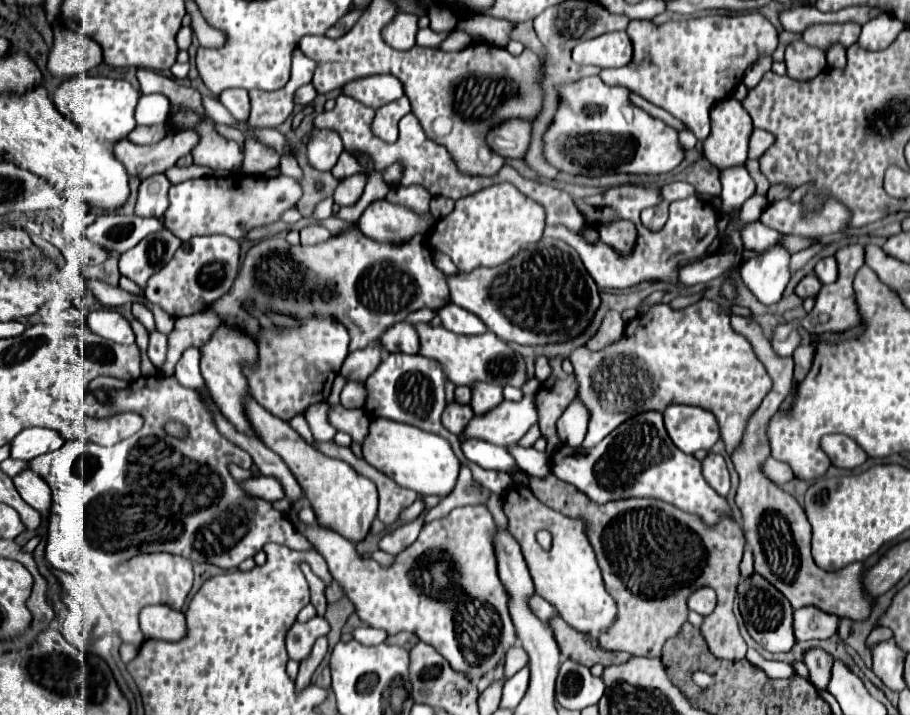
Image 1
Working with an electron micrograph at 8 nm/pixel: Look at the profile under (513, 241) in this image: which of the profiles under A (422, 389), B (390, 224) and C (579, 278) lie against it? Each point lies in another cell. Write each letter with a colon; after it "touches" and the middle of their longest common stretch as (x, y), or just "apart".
A: apart
B: touches (430, 228)
C: touches (490, 267)

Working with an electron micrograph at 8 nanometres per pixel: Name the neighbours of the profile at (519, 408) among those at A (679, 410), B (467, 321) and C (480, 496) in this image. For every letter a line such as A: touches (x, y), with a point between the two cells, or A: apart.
A: apart
B: apart
C: apart

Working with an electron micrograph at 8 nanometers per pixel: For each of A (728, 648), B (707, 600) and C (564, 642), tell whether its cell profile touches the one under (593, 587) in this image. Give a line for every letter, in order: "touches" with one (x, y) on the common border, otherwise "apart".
A: touches (592, 550)
B: apart
C: touches (577, 629)

